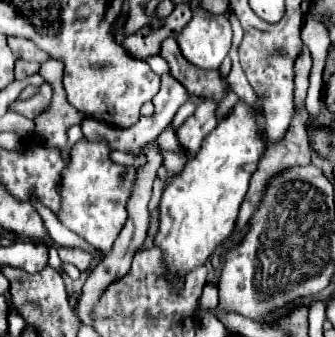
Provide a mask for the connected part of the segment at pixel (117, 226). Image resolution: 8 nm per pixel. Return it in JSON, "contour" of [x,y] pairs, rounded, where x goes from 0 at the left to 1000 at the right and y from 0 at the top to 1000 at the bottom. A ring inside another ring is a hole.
{"contour":[[[245,407],[215,442],[203,466],[203,496],[185,513],[179,537],[179,620],[173,656],[203,680],[245,697],[263,721],[304,745],[328,745],[340,709],[364,685],[382,638],[376,602],[388,591],[406,513],[394,501],[364,496],[328,472],[328,430],[322,418],[269,418]]]}

